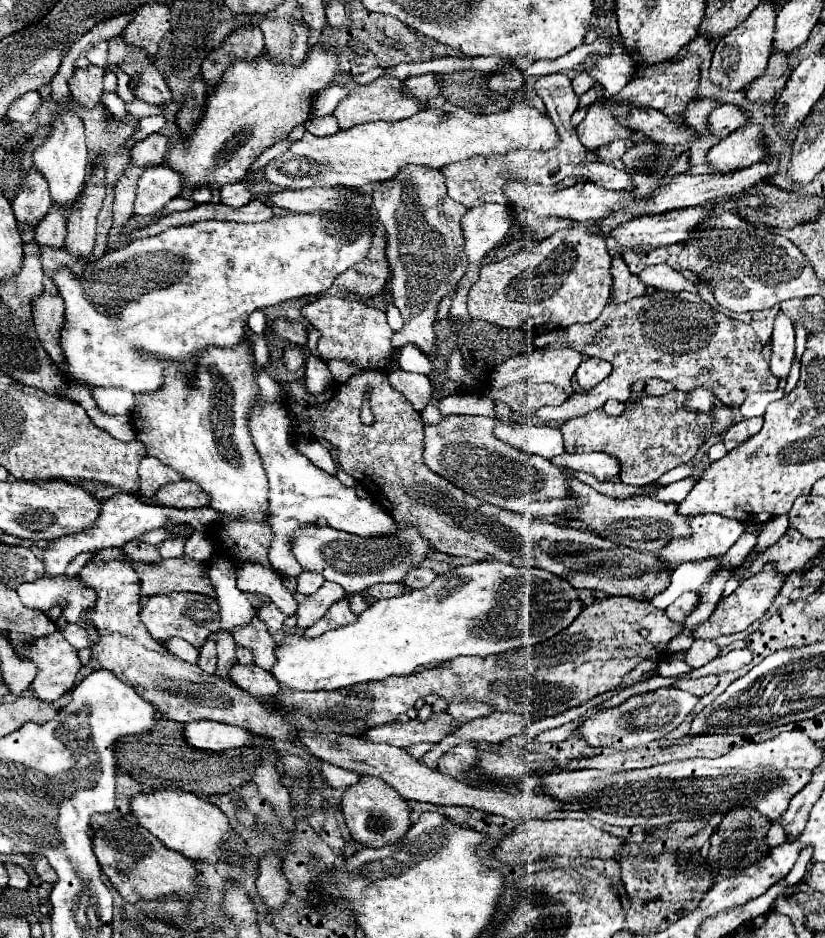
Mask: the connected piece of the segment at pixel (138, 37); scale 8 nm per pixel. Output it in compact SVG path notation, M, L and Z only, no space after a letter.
M151 3L149 7L141 7L137 17L123 31L123 37L129 45L137 45L149 51L151 57L155 57L159 41L171 25L169 19L171 19L171 9L167 7L167 3Z

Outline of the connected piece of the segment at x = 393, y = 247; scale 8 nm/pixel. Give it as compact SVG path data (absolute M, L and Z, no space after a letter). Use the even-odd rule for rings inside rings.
M405 165L393 179L373 185L373 209L389 237L387 259L391 265L391 291L395 293L393 303L405 321L401 331L393 331L391 345L401 349L405 343L415 343L433 355L433 321L439 301L455 289L467 269L461 235L461 217L467 207L447 197L441 169Z

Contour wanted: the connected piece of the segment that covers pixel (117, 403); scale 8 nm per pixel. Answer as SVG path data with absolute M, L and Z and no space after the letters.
M91 387L91 397L105 415L129 415L135 407L135 395L119 387Z

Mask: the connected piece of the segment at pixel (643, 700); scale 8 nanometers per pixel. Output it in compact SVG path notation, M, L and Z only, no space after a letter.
M675 687L657 689L653 693L635 695L619 707L599 711L595 717L585 721L585 725L579 729L579 735L593 747L615 747L615 749L641 747L673 731L677 725L681 725L683 719L695 709L697 703L699 703L699 697L693 693L687 693Z

